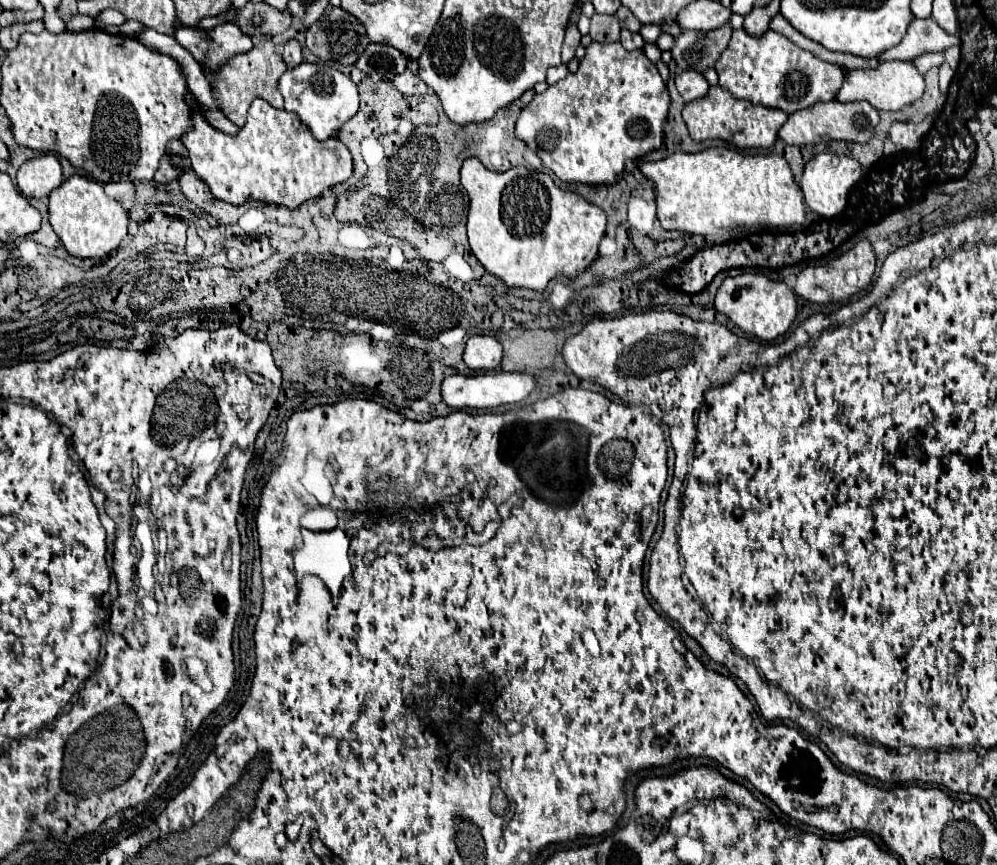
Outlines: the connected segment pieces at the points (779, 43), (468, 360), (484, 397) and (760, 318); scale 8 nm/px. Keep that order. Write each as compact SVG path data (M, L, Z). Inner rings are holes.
M744 29L732 33L728 49L718 59L716 73L720 77L720 87L736 99L746 99L762 107L776 107L784 113L794 113L812 107L814 103L834 101L846 77L840 65L814 57L810 51L800 49L776 31L766 31L764 35L754 37Z
M476 335L466 341L464 363L474 371L494 371L502 359L502 345L486 335Z
M484 373L484 375L450 375L442 381L440 395L450 409L494 409L500 405L520 403L534 389L536 379L526 373Z
M744 273L724 279L716 293L716 311L726 315L744 333L754 335L760 341L774 341L790 329L798 313L798 303L796 295L792 293L792 289L786 287L786 283L772 281L760 273Z

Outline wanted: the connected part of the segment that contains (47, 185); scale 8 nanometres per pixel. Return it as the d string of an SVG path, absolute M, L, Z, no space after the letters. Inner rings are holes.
M48 153L26 161L18 169L18 189L28 199L48 197L62 183L62 167L56 155Z

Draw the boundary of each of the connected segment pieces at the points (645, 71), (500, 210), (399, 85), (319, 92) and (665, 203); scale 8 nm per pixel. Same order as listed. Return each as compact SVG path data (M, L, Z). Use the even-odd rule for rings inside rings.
M592 43L590 47L586 47L586 55L580 61L580 67L578 67L576 73L568 73L566 79L554 83L546 93L536 95L532 99L532 103L522 109L522 113L518 115L518 121L516 121L516 137L522 139L544 161L544 165L548 169L552 169L552 173L560 181L564 181L564 183L586 183L586 185L612 185L624 175L624 169L630 161L636 161L642 155L646 155L646 153L650 153L650 151L654 151L662 145L662 135L664 135L664 123L666 123L666 117L668 117L668 109L670 109L670 95L668 95L666 83L662 81L656 63L652 63L644 55L642 49L626 51L620 43Z
M476 157L464 161L460 183L468 191L468 239L482 267L508 287L544 291L556 275L578 277L598 257L606 215L584 197L560 189L546 173L514 167L504 173L486 169Z
M406 69L402 75L394 77L396 89L398 89L400 93L404 93L404 95L414 95L414 85L416 85L416 83L418 83L418 77L412 75L410 69Z
M302 63L294 69L286 69L280 77L280 93L284 97L284 109L298 113L318 141L336 137L338 129L358 111L356 83L338 69L320 63Z
M714 147L714 149L706 149L706 151L700 151L700 153L684 153L684 151L676 151L672 155L668 155L666 159L660 159L660 161L654 161L654 163L644 163L642 165L642 173L654 181L654 189L656 189L656 205L658 205L658 219L662 223L662 227L666 231L686 231L686 233L692 233L692 235L704 235L704 237L710 237L718 243L730 243L734 235L752 235L752 233L758 233L758 231L770 231L770 229L790 229L790 227L802 227L806 223L806 205L804 205L804 193L800 189L800 185L794 181L794 175L786 163L786 159L782 155L744 155L744 153L738 153L734 149L724 149L724 147Z

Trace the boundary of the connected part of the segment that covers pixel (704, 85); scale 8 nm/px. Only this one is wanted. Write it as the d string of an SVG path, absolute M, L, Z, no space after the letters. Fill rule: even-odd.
M682 71L680 75L676 75L676 87L686 103L706 97L706 93L710 89L704 75L694 73L694 71Z

